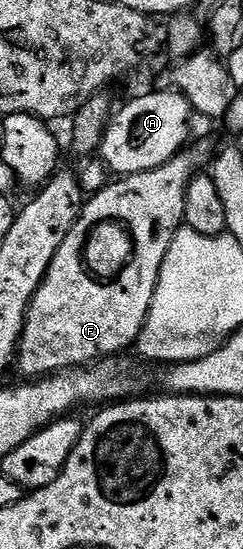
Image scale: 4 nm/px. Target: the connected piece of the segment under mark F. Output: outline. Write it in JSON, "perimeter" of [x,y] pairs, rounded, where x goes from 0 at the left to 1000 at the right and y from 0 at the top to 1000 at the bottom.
{"perimeter":[[[831,257],[819,264],[786,262],[761,275],[733,279],[691,297],[675,297],[654,308],[613,308],[588,315],[539,315],[506,321],[498,326],[457,328],[407,348],[383,353],[342,372],[337,390],[313,399],[313,406],[296,413],[296,421],[280,421],[280,428],[263,435],[263,443],[247,443],[247,450],[230,457],[230,464],[214,472],[214,479],[198,486],[189,505],[173,510],[173,521],[148,530],[148,537],[123,546],[123,563],[107,570],[107,592],[91,599],[91,619],[74,625],[74,641],[66,645],[66,672],[95,679],[107,690],[169,690],[210,679],[247,679],[263,672],[317,672],[350,668],[391,658],[465,652],[473,647],[502,647],[519,634],[547,630],[564,623],[568,614],[584,608],[584,599],[601,592],[601,576],[626,559],[626,545],[642,530],[642,515],[658,501],[658,486],[675,479],[675,464],[691,464],[691,450],[708,443],[708,435],[733,426],[733,419],[753,415],[765,401],[765,350],[782,339],[790,324],[819,321],[831,308],[868,299],[872,277],[864,279],[864,264],[848,257]]]}

